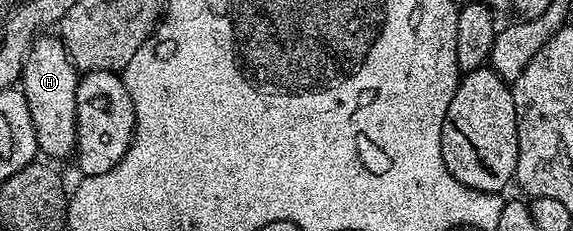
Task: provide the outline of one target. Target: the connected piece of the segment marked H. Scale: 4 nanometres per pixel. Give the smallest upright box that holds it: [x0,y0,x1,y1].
[19,37,79,159]

